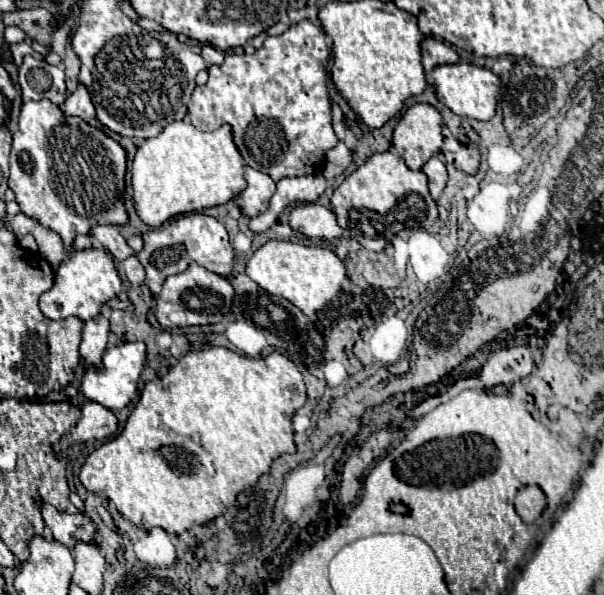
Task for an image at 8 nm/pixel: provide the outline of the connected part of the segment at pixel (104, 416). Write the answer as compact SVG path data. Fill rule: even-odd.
M97 402L81 404L81 418L73 430L69 430L57 444L55 452L65 452L73 444L87 442L87 440L101 440L109 438L117 432L117 418L111 410Z

